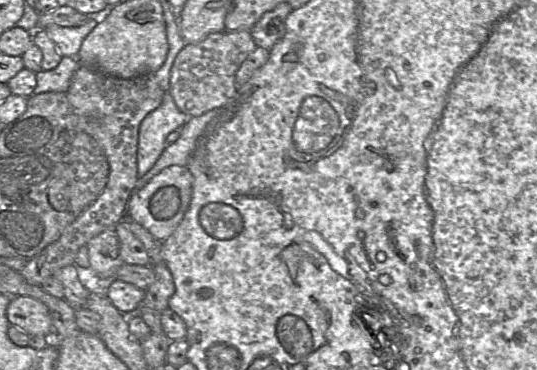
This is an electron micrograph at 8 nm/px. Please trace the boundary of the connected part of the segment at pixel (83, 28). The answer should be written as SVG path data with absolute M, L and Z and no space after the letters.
M88 17L87 21L78 27L51 25L45 30L62 57L77 58L82 42L97 25L93 18Z

